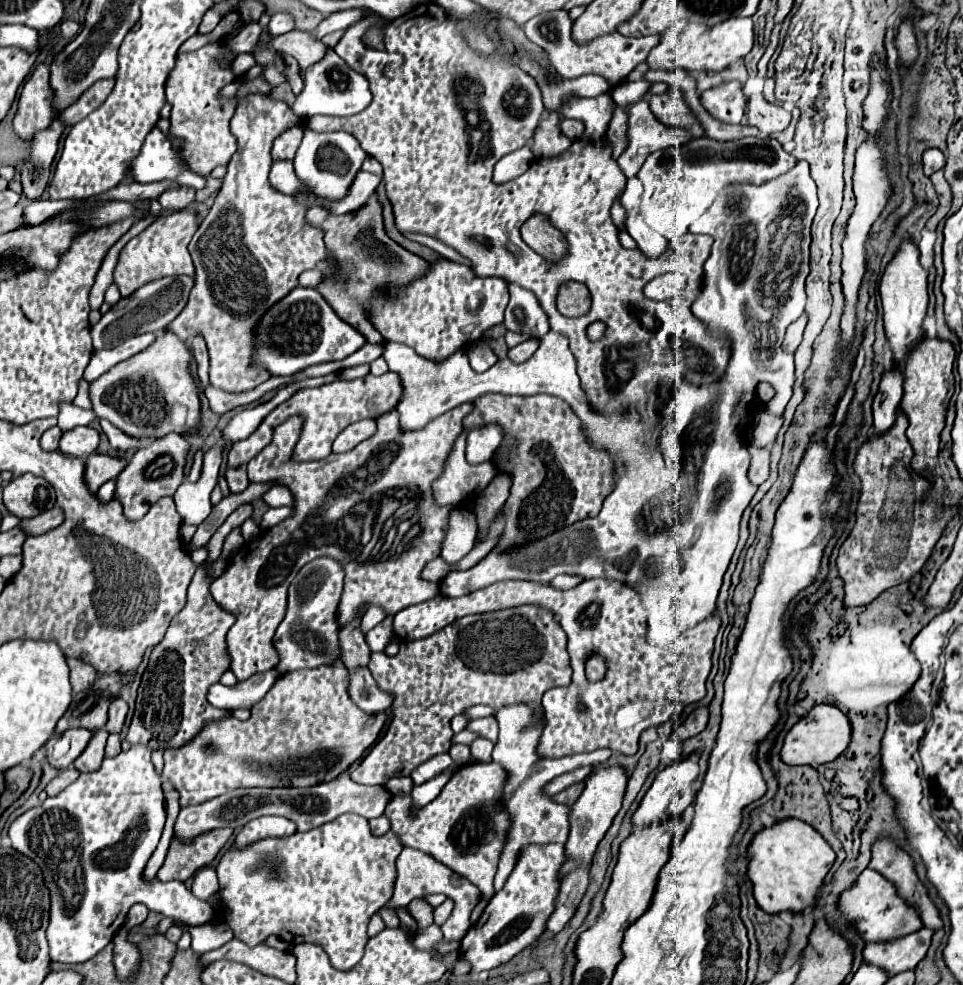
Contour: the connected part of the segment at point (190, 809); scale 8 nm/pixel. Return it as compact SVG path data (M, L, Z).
M342 773L340 777L336 777L330 783L320 783L316 787L306 787L306 789L298 789L298 787L288 787L288 789L234 789L234 791L228 791L220 797L206 801L206 803L182 807L180 815L174 823L174 837L180 843L190 845L202 833L222 829L222 827L236 829L236 827L242 827L248 821L262 817L262 815L282 815L282 817L292 819L298 825L298 831L310 831L310 825L320 827L328 821L334 821L342 813L356 813L356 815L362 815L366 819L374 819L374 817L384 813L390 797L392 795L382 785L368 787L368 785L354 783L352 779L348 779L348 773Z

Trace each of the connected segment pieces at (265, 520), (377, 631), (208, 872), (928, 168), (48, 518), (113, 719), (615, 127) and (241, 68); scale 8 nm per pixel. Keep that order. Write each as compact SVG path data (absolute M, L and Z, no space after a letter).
M278 507L278 509L268 509L264 515L262 515L262 521L260 521L260 529L266 531L278 523L282 523L286 517L292 515L292 507Z
M386 615L382 623L378 623L372 631L366 633L366 641L372 651L384 651L384 647L388 647L388 643L392 639L396 639L392 619L394 619L394 615Z
M204 867L200 869L196 875L194 875L194 881L192 881L192 893L206 901L212 893L218 891L218 877L216 877L216 871L210 869L210 867Z
M928 149L924 153L924 173L930 177L932 173L940 171L942 167L946 165L946 159L944 159L944 153L940 149Z
M56 505L54 509L34 517L34 519L26 519L20 523L20 527L26 527L26 531L30 531L30 535L42 535L46 531L56 529L60 523L64 523L64 513L62 509Z
M116 699L112 705L110 705L110 711L108 711L108 723L106 723L106 731L108 733L120 733L122 725L124 725L124 717L126 717L126 711L128 711L128 703L124 699Z
M626 105L616 107L606 135L608 135L610 143L612 143L614 159L618 159L620 153L626 151L626 147L628 147L628 107Z
M240 53L234 61L234 71L236 73L246 73L250 67L254 67L254 57L250 53Z

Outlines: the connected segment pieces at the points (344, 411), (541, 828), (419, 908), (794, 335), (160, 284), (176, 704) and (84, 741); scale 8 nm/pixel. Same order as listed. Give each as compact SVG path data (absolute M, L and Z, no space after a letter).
M384 373L380 377L368 375L364 379L356 379L356 381L332 381L328 385L316 387L316 389L302 389L296 395L292 395L286 403L282 403L280 407L276 407L258 427L258 431L254 431L254 435L250 435L250 439L244 439L242 443L234 443L234 447L230 447L228 451L228 467L240 467L244 463L248 463L254 455L258 455L270 441L272 441L274 429L284 423L286 417L292 415L304 415L306 423L302 427L302 435L300 441L296 443L294 449L294 459L296 461L312 461L312 459L324 459L326 455L332 453L332 441L336 439L336 435L346 429L350 423L360 421L360 419L376 419L382 413L394 409L394 403L398 403L398 395L402 395L402 387L398 383L398 377L394 373Z
M514 703L506 705L496 711L496 719L500 723L500 735L494 745L492 760L498 761L508 773L510 779L504 787L504 805L510 813L511 825L502 855L500 856L496 875L494 878L495 891L500 891L510 875L521 849L530 843L542 845L547 843L560 843L564 845L568 839L568 807L552 801L548 795L542 793L542 787L552 781L554 777L568 773L572 769L584 767L584 765L600 765L606 763L612 755L610 749L598 749L592 753L578 753L578 755L566 755L558 759L540 757L536 753L538 739L542 735L542 725L538 713L528 703Z
M423 898L415 899L408 905L410 915L416 919L418 929L426 929L432 925L432 906Z
M802 313L802 315L788 327L786 337L784 337L784 343L782 343L784 351L788 351L788 353L794 353L794 351L796 351L796 347L798 347L800 341L802 341L802 333L804 333L806 321L808 321L808 315Z
M186 275L164 277L164 279L158 279L158 281L146 283L144 287L134 291L130 297L120 299L116 305L110 307L110 311L106 315L102 315L102 319L96 325L92 325L94 349L108 349L108 347L120 345L128 337L142 335L142 333L148 333L148 331L154 333L154 331L166 329L168 323L174 321L180 315L180 311L184 309L192 285L194 285L194 279L186 277Z
M204 565L198 567L190 587L186 607L172 619L166 637L152 649L148 669L142 675L138 687L136 711L126 739L134 743L146 743L150 749L182 747L206 721L218 721L230 715L226 709L212 707L206 701L208 687L218 683L228 669L230 659L226 655L226 631L234 625L234 615L222 611L214 599L210 599L210 583Z
M78 727L78 729L64 731L62 735L70 737L70 751L68 751L64 757L60 757L60 759L54 759L54 757L52 757L52 747L54 747L54 743L56 743L58 737L52 737L52 739L46 743L48 761L50 761L52 767L58 767L58 769L66 769L66 767L68 767L68 765L70 765L84 749L86 749L86 745L88 745L90 737L94 735L94 731L92 731L92 729L82 729L82 727Z

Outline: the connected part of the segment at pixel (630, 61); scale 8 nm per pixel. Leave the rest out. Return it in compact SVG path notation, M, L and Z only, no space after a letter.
M548 11L548 13L542 13L542 15L534 17L534 19L530 19L524 25L524 33L532 43L536 43L540 49L546 51L550 65L562 77L580 77L580 75L586 75L586 73L596 73L596 75L604 77L610 87L620 85L628 73L640 61L646 59L646 55L650 53L654 43L660 41L659 35L632 38L625 37L620 35L618 31L614 31L614 33L608 33L604 37L592 39L586 45L578 45L578 43L572 41L572 21L570 21L566 11Z

